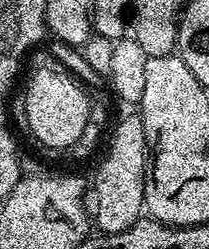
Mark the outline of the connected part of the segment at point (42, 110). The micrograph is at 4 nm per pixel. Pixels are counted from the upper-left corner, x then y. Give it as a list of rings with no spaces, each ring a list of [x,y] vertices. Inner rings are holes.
[[[42,66],[31,76],[26,86],[26,126],[40,145],[66,152],[84,133],[91,105],[92,99],[82,91],[81,84],[72,75],[53,70],[50,66]]]

